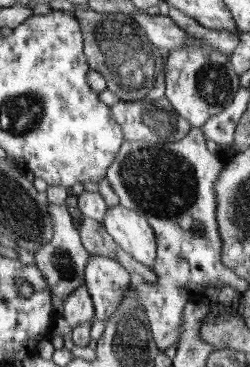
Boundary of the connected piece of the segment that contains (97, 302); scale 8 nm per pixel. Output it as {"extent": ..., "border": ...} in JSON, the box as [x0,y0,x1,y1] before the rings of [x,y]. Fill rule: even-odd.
{"extent":[86,253,131,321],"border":[[[90,253],[86,286],[95,307],[94,321],[107,321],[121,305],[131,287],[131,273],[116,259]]]}

